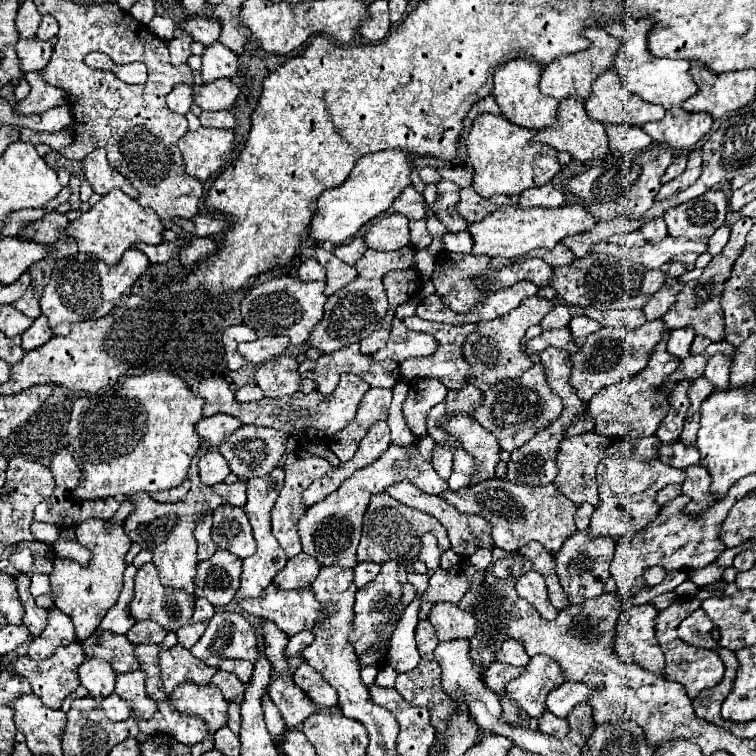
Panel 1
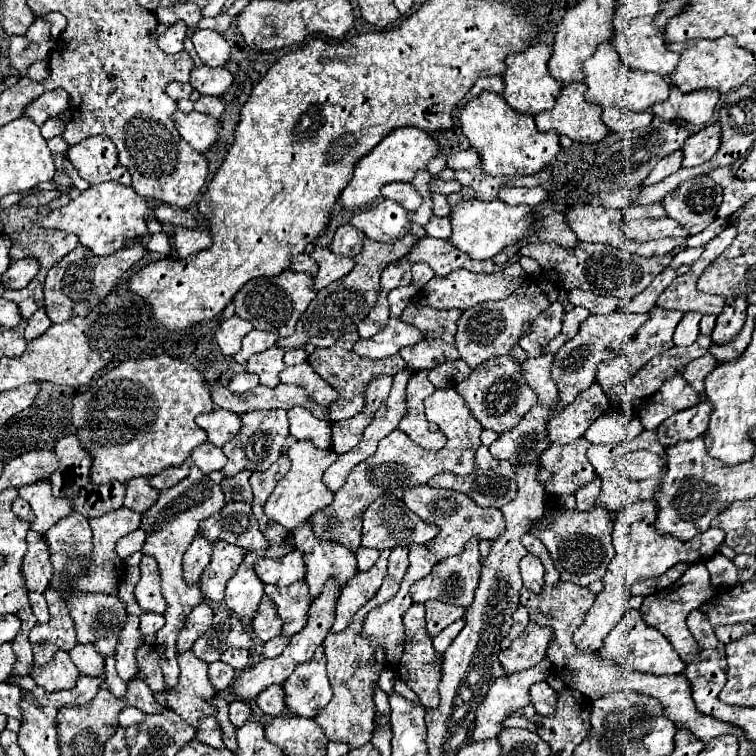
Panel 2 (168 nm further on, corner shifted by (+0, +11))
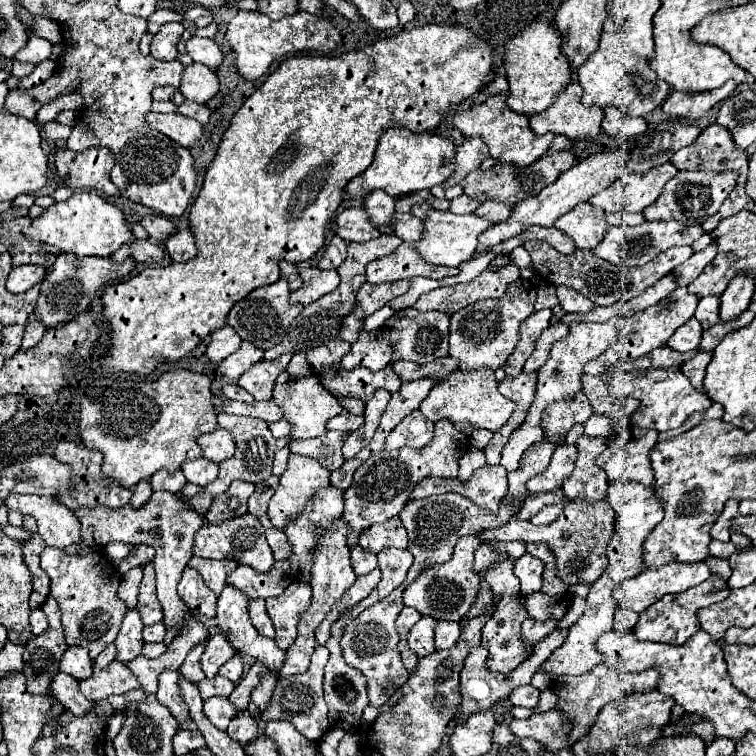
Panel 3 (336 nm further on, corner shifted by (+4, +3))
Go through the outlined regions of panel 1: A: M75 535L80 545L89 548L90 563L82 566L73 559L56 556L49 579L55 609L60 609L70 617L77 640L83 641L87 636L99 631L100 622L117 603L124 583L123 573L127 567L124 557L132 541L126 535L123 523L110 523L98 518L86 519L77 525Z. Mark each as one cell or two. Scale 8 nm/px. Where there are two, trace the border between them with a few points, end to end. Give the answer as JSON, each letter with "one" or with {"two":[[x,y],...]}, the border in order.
{"A":"one"}

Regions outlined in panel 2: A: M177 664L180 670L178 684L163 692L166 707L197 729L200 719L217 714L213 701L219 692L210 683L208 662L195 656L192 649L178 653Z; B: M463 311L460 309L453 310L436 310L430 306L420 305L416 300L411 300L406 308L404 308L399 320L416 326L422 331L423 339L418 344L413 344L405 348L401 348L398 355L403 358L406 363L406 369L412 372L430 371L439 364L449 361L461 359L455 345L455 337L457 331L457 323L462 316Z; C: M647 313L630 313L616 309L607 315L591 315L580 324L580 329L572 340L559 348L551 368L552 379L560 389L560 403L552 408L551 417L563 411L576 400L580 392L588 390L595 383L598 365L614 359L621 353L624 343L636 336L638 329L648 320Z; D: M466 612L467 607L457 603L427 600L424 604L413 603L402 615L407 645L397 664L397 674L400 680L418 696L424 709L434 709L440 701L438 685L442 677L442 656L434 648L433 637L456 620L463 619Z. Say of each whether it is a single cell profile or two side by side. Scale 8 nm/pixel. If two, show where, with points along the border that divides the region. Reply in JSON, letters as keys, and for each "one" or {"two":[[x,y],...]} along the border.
{"A":"one","B":"one","C":"one","D":{"two":[[424,604],[424,626],[427,633],[432,637]]}}

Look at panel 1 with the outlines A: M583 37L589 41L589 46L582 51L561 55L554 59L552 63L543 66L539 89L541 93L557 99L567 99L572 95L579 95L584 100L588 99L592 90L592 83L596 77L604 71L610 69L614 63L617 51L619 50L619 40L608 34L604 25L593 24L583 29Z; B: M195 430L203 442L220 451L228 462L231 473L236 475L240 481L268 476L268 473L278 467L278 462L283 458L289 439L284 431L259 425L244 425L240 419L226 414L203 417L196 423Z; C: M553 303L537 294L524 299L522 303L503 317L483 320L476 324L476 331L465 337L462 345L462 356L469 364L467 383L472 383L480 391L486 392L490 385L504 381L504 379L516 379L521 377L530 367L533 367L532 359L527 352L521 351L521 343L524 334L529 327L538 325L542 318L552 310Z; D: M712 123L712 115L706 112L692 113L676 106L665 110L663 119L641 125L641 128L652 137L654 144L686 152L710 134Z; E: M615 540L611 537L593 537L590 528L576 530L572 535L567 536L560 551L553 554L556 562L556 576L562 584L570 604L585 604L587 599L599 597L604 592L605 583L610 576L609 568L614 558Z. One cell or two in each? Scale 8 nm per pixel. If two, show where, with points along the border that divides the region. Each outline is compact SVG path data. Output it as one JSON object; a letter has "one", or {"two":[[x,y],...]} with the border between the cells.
{"A":"one","B":{"two":[[243,424],[230,436],[219,449]]},"C":"one","D":"one","E":"one"}

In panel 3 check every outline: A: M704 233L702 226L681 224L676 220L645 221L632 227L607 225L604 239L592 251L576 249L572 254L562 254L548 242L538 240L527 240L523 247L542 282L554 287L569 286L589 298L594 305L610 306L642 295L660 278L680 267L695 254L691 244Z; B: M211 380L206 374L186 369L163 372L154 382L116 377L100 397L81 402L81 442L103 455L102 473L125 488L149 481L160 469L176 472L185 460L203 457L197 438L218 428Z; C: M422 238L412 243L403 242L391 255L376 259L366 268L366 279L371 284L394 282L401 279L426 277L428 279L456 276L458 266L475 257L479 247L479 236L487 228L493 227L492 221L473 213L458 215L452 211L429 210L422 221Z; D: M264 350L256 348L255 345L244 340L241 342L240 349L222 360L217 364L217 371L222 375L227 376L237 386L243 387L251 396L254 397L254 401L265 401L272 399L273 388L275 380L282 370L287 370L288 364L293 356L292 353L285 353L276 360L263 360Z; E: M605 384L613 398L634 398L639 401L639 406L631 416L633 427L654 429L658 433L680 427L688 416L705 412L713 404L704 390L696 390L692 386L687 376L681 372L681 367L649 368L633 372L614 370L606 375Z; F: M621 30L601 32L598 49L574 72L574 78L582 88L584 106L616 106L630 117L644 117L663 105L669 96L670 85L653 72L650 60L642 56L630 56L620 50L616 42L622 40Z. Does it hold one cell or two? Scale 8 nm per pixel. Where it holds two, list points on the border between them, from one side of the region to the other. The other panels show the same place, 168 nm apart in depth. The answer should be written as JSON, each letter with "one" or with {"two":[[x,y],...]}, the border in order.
{"A":{"two":[[690,245],[683,244],[669,247],[641,266],[628,268],[617,267],[590,251]]},"B":"one","C":{"two":[[411,243],[410,245],[415,253],[428,263],[457,267]]},"D":{"two":[[262,360],[256,361],[237,382]]},"E":"one","F":"one"}

